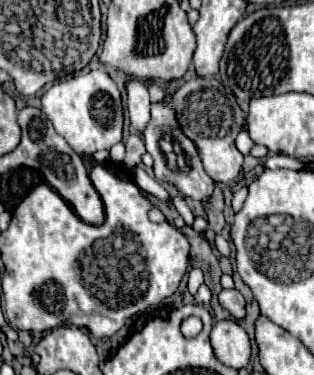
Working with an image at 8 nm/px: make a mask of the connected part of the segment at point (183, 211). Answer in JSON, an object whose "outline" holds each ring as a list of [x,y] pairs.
{"outline":[[[176,195],[176,197],[172,197],[172,205],[174,205],[174,209],[184,217],[184,221],[186,221],[186,225],[192,225],[192,221],[194,221],[194,215],[192,215],[192,211],[190,211],[190,207],[186,205],[186,201],[180,197],[180,195]]]}

